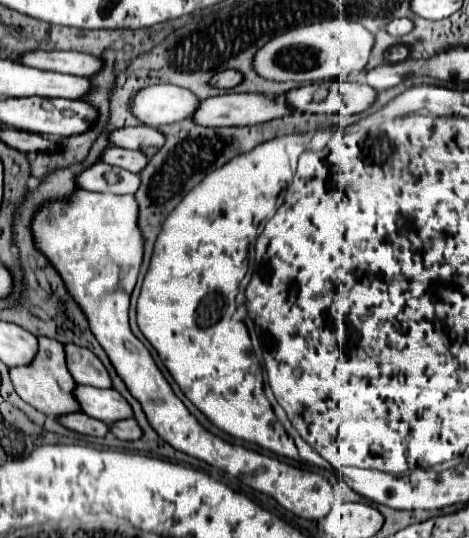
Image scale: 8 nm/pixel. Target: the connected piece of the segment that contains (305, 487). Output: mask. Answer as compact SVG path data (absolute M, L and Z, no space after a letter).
M75 189L67 199L43 201L31 219L31 233L37 251L41 251L61 275L69 295L85 313L95 339L105 349L117 375L123 379L129 393L141 403L149 425L163 441L173 449L235 477L245 477L249 487L271 495L281 507L297 517L321 519L331 511L333 489L325 477L291 467L275 457L255 453L241 445L231 445L207 433L181 399L175 397L147 347L131 333L127 317L129 297L137 281L137 267L143 259L141 233L137 233L137 201L133 195Z

